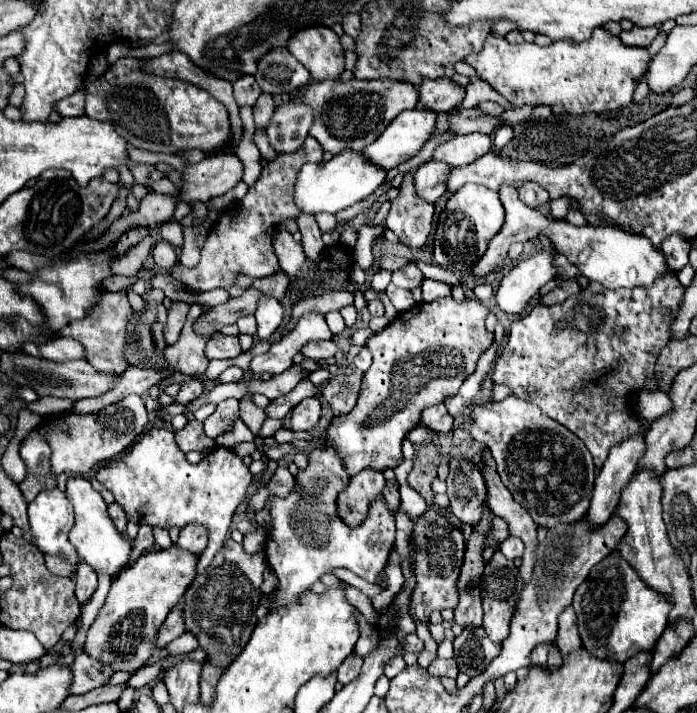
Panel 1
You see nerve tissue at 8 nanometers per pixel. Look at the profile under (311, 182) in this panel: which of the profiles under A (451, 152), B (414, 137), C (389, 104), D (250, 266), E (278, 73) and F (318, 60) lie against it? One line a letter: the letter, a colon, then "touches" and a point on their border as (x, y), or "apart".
A: apart
B: touches (372, 163)
C: touches (347, 149)
D: touches (295, 181)
E: apart
F: apart

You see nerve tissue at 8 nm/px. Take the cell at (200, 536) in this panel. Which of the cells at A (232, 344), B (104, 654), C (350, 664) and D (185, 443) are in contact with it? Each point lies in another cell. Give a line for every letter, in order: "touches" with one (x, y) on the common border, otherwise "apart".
A: apart
B: touches (185, 550)
C: apart
D: apart

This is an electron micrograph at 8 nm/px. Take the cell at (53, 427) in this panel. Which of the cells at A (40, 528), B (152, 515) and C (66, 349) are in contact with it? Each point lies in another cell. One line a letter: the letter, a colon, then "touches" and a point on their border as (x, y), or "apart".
A: touches (41, 491)
B: touches (124, 450)
C: apart

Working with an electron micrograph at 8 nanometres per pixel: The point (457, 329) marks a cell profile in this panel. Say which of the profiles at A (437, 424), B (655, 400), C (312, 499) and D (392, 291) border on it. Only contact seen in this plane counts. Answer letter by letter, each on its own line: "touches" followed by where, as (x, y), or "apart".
A: touches (428, 407)
B: apart
C: touches (338, 458)
D: touches (407, 309)

